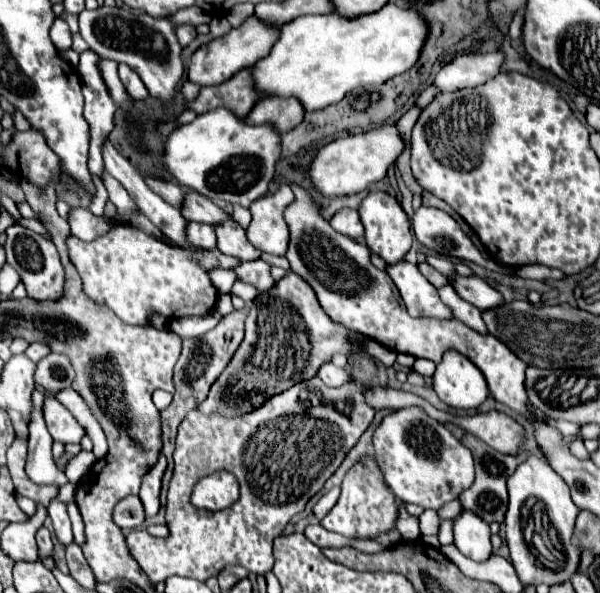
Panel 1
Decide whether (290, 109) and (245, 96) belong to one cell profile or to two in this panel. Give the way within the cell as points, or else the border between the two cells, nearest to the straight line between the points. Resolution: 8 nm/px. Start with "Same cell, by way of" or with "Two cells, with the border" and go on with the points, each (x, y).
Two cells, with the border (245, 118), (253, 110), (253, 107), (261, 100), (261, 97)

